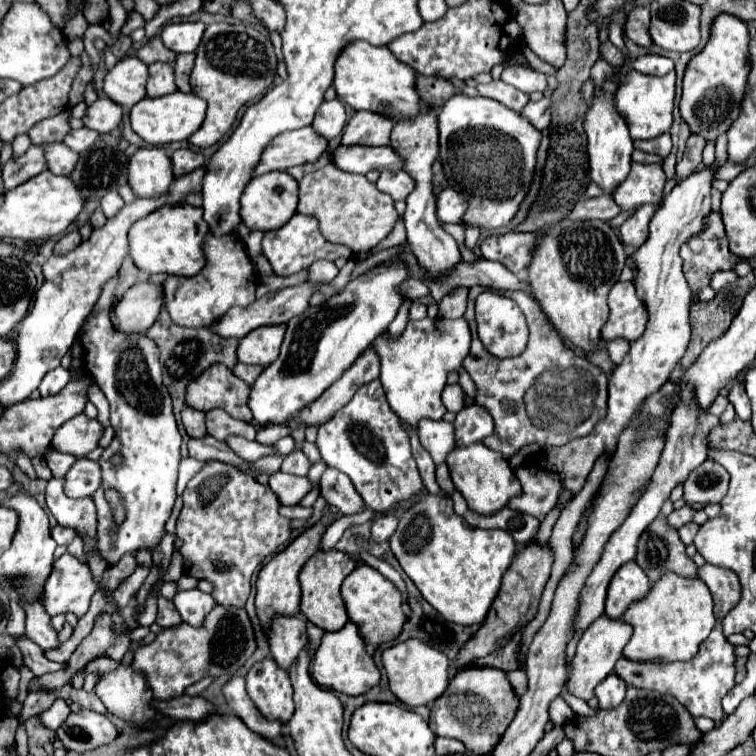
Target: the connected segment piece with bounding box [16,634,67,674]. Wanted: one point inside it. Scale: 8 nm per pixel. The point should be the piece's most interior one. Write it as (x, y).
(33, 656)

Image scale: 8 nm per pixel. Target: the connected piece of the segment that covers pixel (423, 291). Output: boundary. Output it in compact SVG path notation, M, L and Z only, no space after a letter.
M412 278L406 280L406 282L400 286L400 290L402 290L404 296L408 296L408 298L412 298L412 300L418 300L418 298L430 294L430 292L428 292L428 286L426 286L422 280L412 280Z

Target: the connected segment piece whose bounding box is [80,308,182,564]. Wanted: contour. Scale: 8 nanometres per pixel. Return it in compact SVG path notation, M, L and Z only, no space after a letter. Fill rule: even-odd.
M110 308L90 312L88 318L82 324L82 348L84 348L84 368L86 372L96 380L100 390L106 394L110 402L110 422L116 430L112 444L104 450L100 464L104 464L104 484L94 492L96 500L98 538L97 547L100 555L110 564L116 564L122 554L136 552L140 548L154 550L162 538L164 524L172 514L174 500L176 500L176 478L178 478L178 464L180 464L180 442L182 436L176 426L176 418L172 414L172 402L168 396L166 386L162 384L162 366L158 362L158 346L154 340L150 340L146 334L124 334L118 332L110 320ZM120 454L122 464L112 466L112 456ZM106 490L116 490L122 500L128 500L126 504L126 520L122 524L114 524L112 520L112 508L108 500L104 498Z

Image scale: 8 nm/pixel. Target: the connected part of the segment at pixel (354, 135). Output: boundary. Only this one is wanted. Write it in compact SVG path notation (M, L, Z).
M366 110L356 112L342 134L342 144L368 144L368 146L388 144L392 126L394 122L382 114Z

